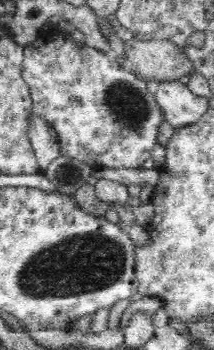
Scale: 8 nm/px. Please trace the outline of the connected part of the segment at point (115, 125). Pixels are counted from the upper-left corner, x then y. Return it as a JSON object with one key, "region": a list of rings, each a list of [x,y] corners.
{"region":[[[45,30],[31,43],[24,47],[24,61],[22,64],[22,77],[30,88],[30,97],[32,98],[32,110],[40,114],[55,129],[57,142],[59,144],[60,154],[71,159],[79,160],[87,164],[91,169],[103,168],[143,168],[144,163],[151,157],[151,150],[154,149],[159,136],[159,126],[164,120],[160,106],[157,104],[155,95],[150,94],[147,89],[147,83],[139,79],[137,75],[121,69],[115,59],[107,56],[99,50],[87,46],[83,41],[76,41],[69,34],[58,30]]]}

